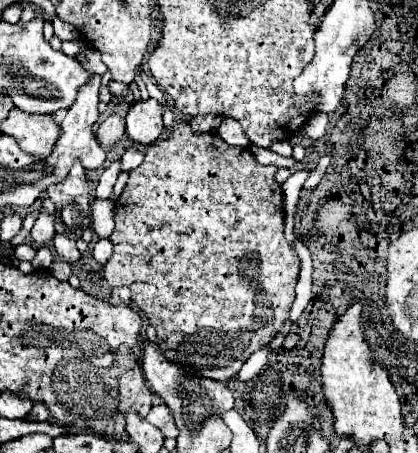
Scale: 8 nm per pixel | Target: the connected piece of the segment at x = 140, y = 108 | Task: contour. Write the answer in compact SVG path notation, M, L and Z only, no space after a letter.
M155 99L135 101L127 113L127 137L141 145L151 145L163 131L161 105Z

